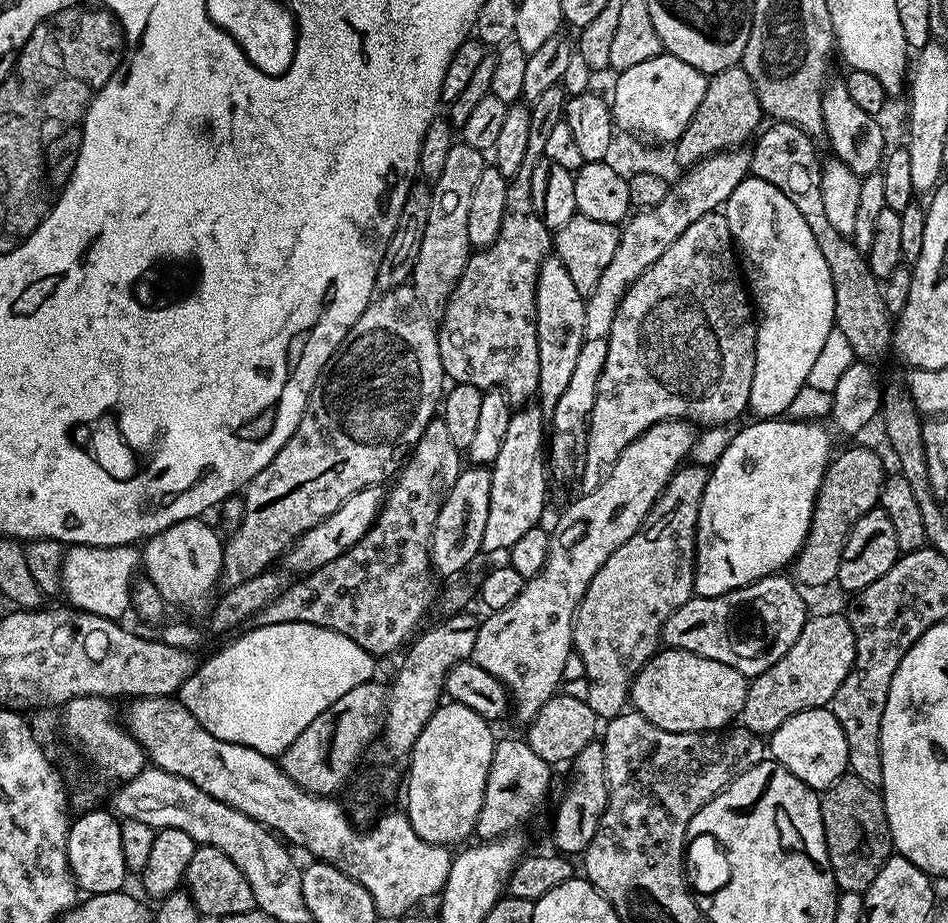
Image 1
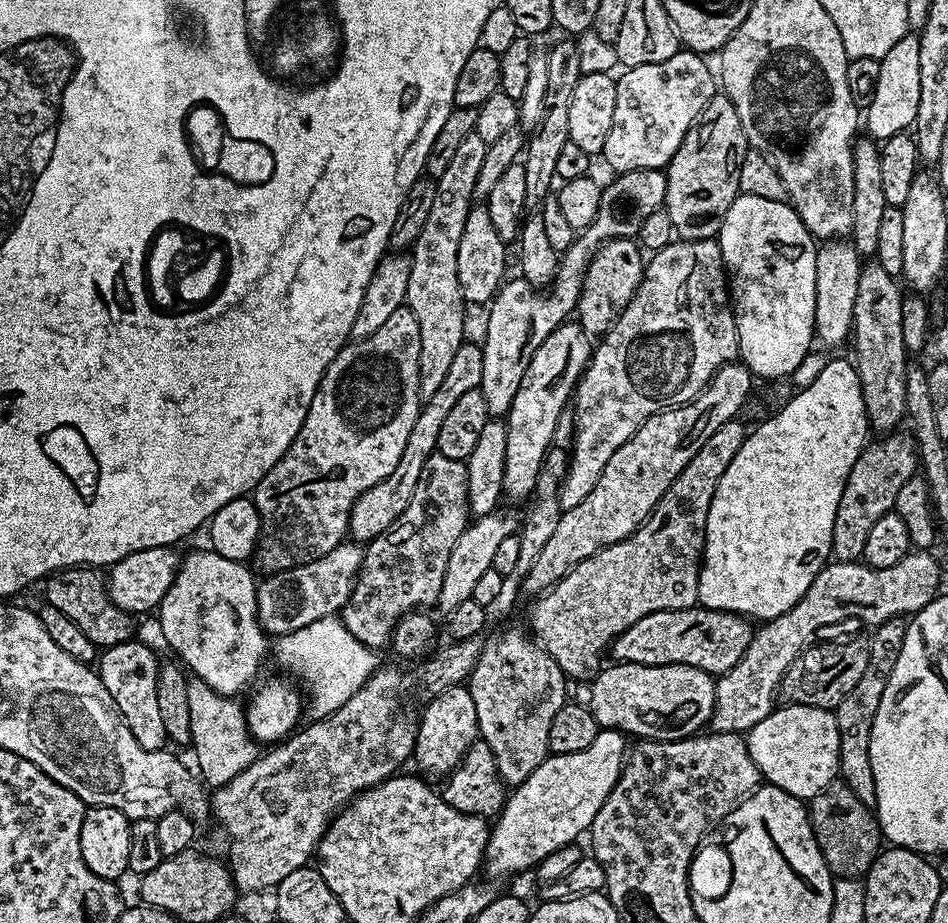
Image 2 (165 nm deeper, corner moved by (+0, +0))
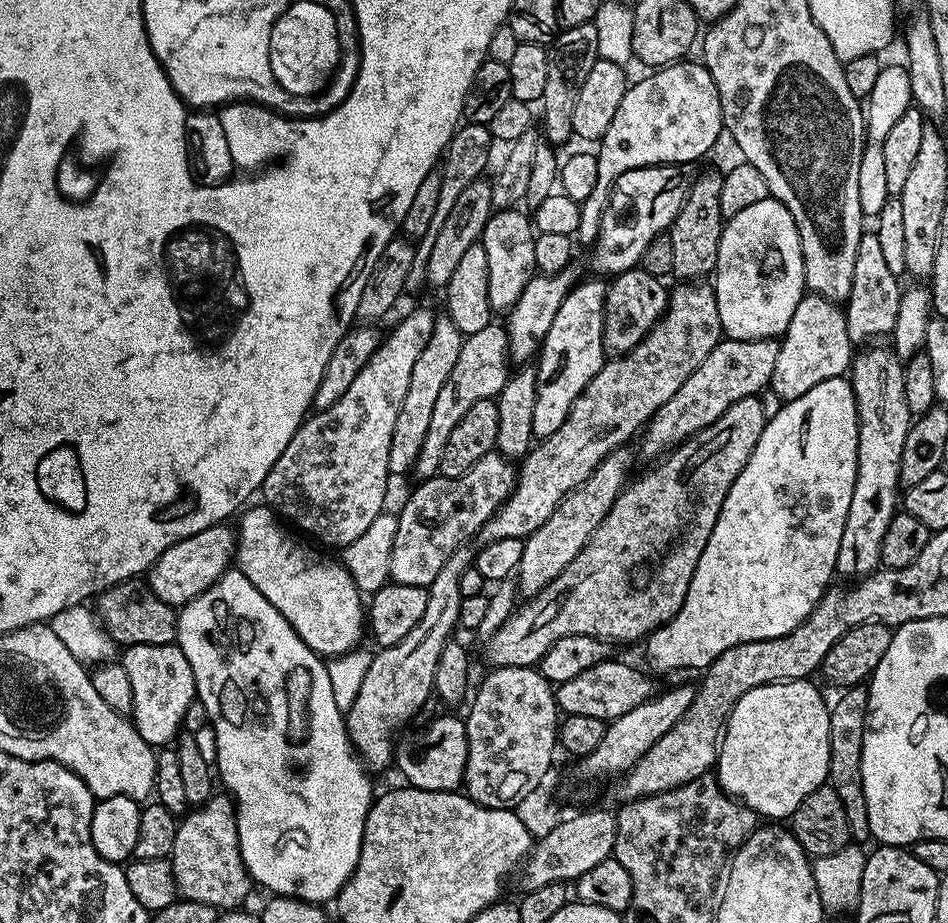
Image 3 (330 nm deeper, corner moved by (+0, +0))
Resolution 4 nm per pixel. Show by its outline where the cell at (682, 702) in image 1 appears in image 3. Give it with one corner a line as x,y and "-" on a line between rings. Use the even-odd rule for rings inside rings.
609,658
598,662
598,666
590,666
590,670
582,670
578,678
570,678
570,682
559,685
555,689
556,705
564,716
585,716
598,718
605,722
618,719
622,714
634,710
634,706
642,706
646,700
653,699
651,675
643,676
636,668
623,664
617,658

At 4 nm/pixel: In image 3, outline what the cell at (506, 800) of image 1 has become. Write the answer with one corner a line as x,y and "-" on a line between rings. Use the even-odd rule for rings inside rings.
440,716
437,720
432,720
428,725
425,726
424,732
412,732
408,737
401,739
397,743
396,751
394,753
394,764
395,767
400,767
400,772
405,776
407,783
414,788
421,788
422,790
430,790
431,792
455,792
461,787
464,783
464,771
466,770
467,764
467,726
465,721
459,716

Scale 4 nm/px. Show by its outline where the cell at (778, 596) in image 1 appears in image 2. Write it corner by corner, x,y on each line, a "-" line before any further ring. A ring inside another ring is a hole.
703,606
671,608
638,618
634,626
612,641
610,653
611,659
621,664
685,664
713,674
723,674
738,666
752,642
753,633
753,621
738,612
723,612

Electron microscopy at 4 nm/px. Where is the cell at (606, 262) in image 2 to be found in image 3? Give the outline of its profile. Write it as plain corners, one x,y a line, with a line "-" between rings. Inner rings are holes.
634,267
625,272
617,272
611,277
604,294
604,355
608,358
624,356
659,322
664,311
668,308
669,289
664,289
665,281
659,276
652,276
642,267

